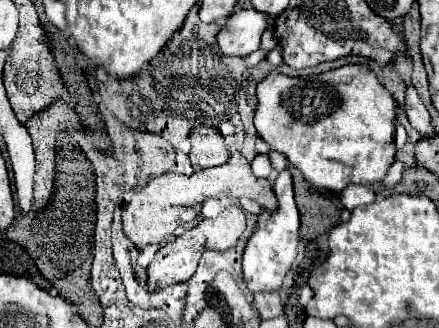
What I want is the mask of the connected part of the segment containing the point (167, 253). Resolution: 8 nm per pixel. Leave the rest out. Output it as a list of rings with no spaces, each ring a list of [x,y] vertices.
[[[229,207],[221,215],[217,215],[215,219],[203,219],[191,231],[185,231],[175,241],[163,245],[157,251],[157,255],[151,261],[151,265],[147,267],[147,289],[149,289],[149,293],[153,293],[157,289],[163,289],[167,285],[175,285],[175,283],[187,281],[195,273],[197,263],[199,263],[201,255],[207,249],[229,249],[229,247],[235,247],[239,237],[243,235],[243,231],[245,231],[245,213],[241,211],[241,207]]]

